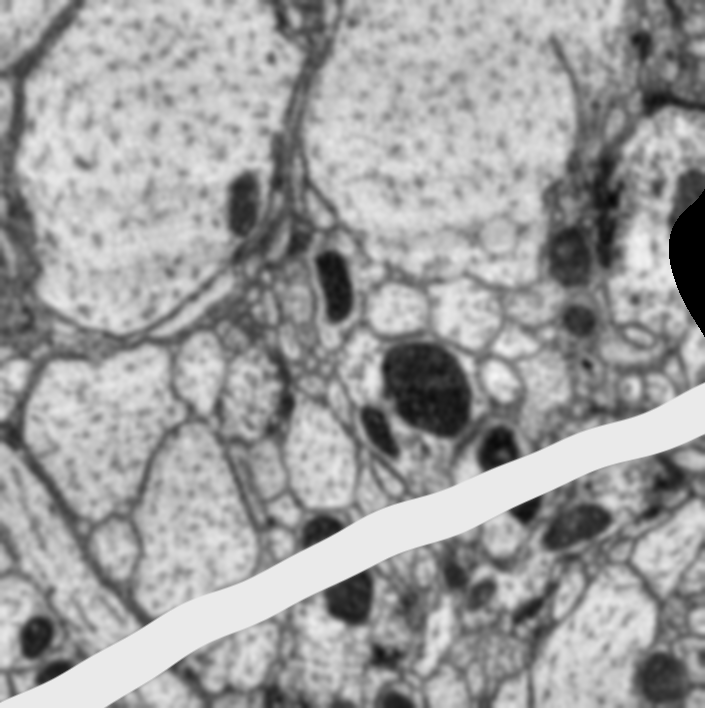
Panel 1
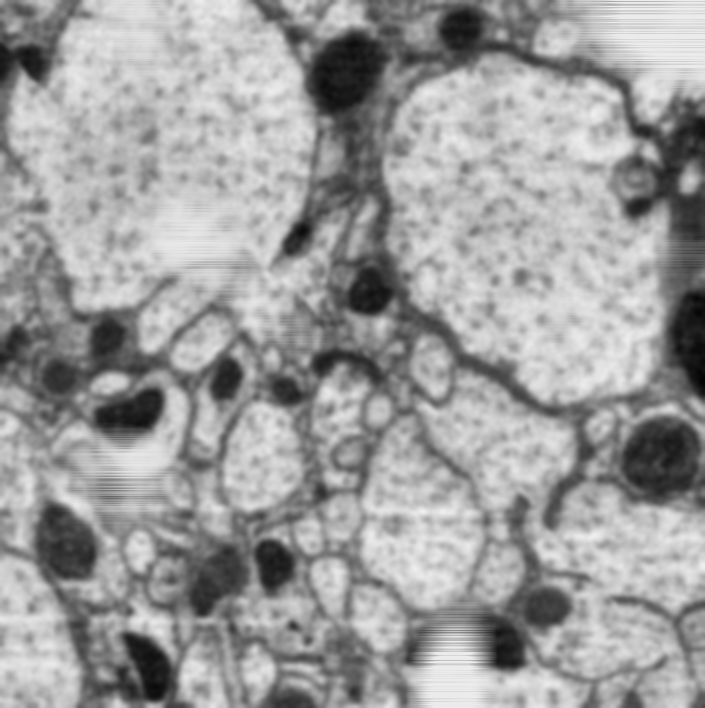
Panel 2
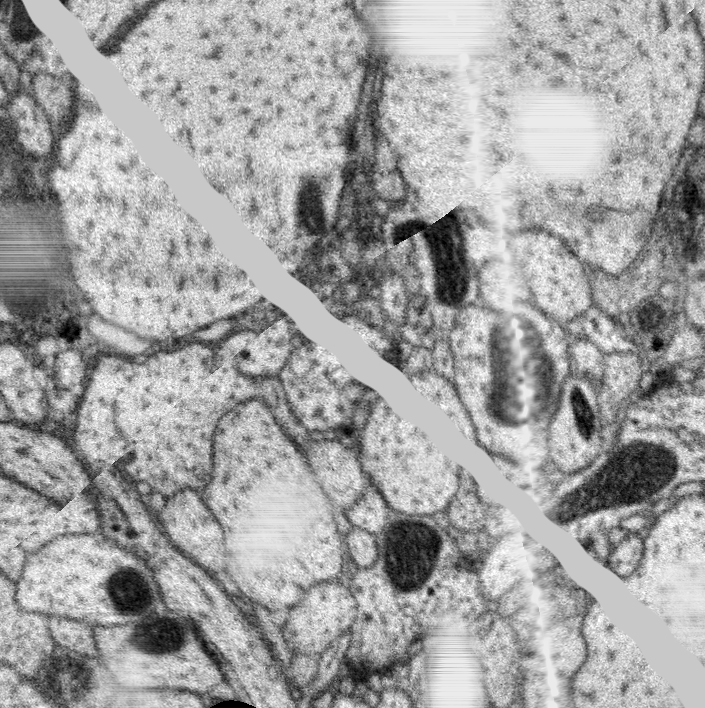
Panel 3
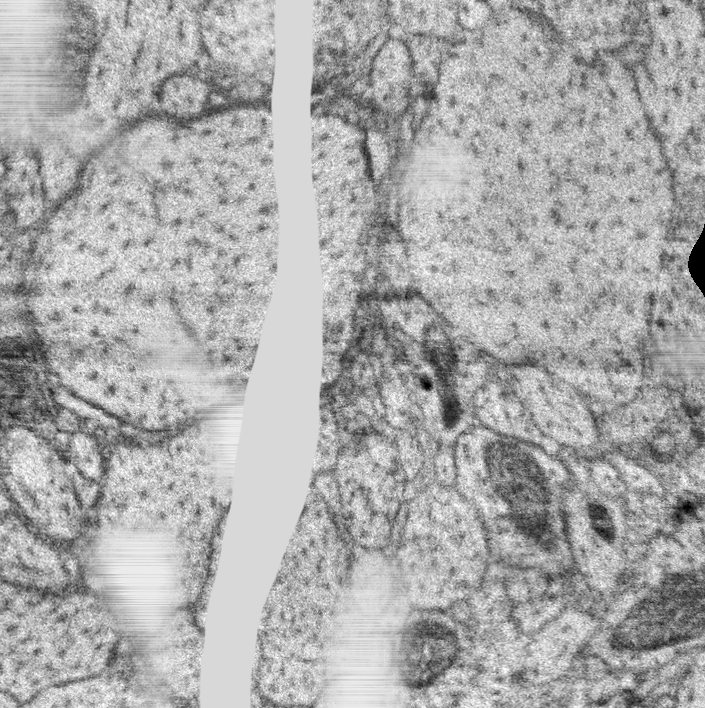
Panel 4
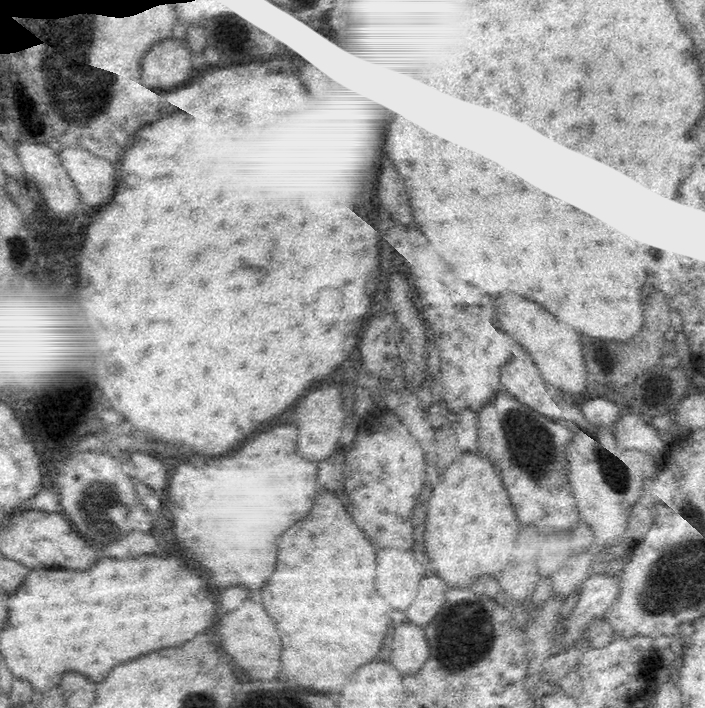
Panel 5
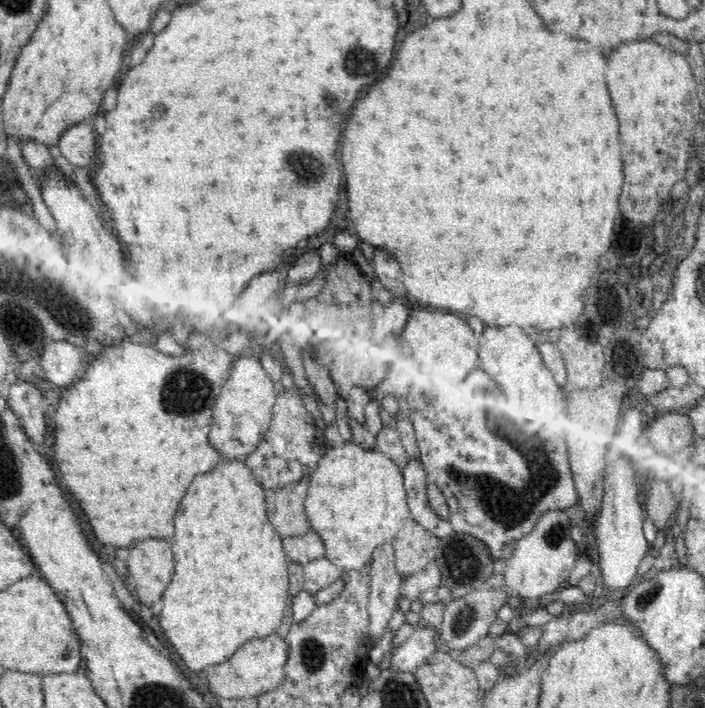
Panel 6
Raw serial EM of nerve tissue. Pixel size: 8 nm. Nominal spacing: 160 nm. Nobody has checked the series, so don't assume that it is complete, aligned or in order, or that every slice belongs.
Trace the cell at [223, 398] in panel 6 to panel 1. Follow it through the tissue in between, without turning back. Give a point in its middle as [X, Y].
[200, 374]

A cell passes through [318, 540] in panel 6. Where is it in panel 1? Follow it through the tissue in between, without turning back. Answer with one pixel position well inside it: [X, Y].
[287, 511]

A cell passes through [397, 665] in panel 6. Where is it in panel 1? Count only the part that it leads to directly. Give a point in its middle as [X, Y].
[443, 625]

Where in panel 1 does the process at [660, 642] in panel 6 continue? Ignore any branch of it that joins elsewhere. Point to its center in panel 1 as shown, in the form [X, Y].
[665, 552]

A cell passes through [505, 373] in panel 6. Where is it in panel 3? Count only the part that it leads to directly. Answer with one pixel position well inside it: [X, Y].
[560, 288]

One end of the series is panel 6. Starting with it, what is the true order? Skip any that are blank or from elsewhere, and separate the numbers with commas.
6, 1, 3, 4, 5, 2

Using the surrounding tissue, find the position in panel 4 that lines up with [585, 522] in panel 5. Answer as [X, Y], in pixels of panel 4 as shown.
[566, 555]

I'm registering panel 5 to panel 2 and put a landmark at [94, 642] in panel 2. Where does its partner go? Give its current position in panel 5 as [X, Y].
[668, 663]

